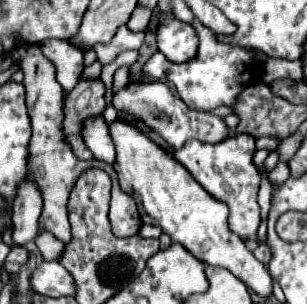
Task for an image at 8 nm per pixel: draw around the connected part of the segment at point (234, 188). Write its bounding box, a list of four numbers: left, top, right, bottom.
[174,134,260,242]

